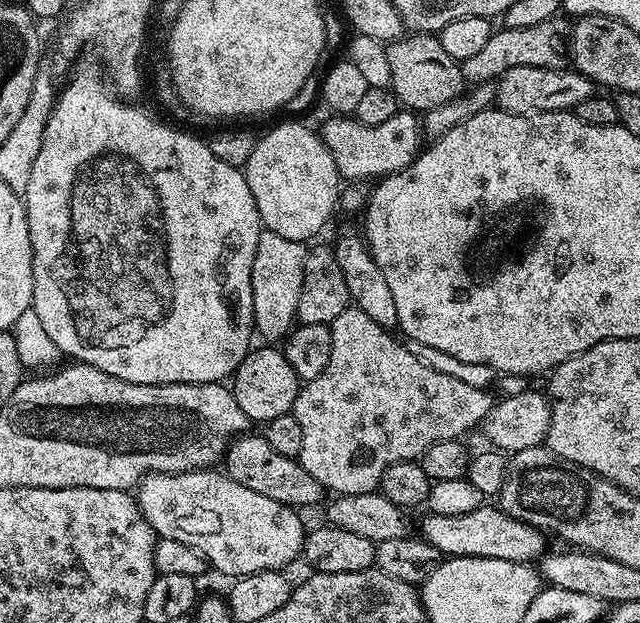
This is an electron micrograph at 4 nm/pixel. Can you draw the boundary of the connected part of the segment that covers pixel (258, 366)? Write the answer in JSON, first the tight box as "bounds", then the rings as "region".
{"bounds":[230,344,302,424],"region":[[[272,344],[260,345],[262,346],[249,349],[248,355],[242,360],[242,364],[238,364],[230,379],[234,400],[238,400],[238,408],[246,412],[248,421],[252,424],[263,424],[278,416],[290,414],[302,385],[294,368],[290,368],[290,360],[286,360],[283,349]]]}

